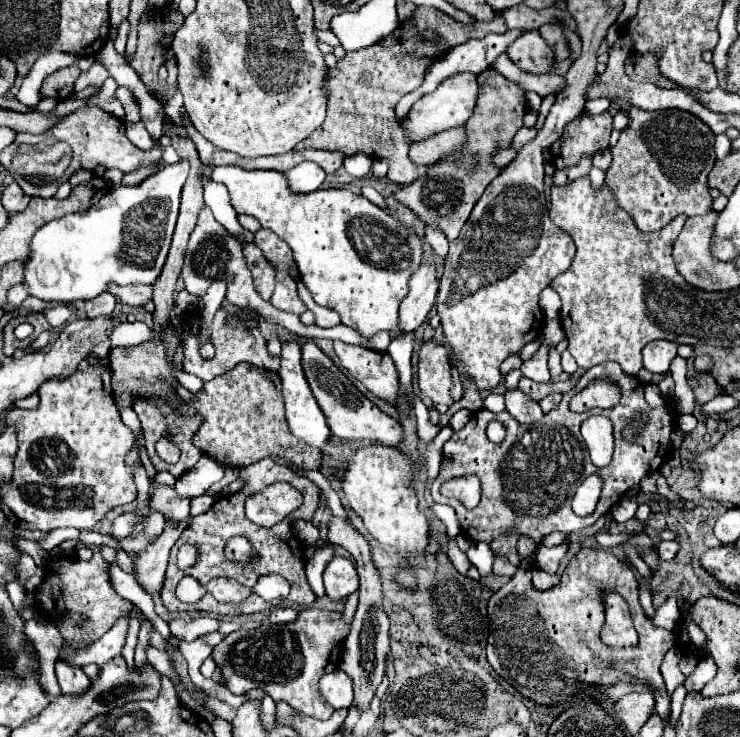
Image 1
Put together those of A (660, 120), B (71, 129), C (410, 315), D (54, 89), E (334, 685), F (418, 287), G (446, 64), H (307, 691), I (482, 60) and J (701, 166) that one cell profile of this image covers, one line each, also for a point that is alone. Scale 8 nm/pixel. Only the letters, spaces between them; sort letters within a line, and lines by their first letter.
A J
B
C F
D
E
G I
H

